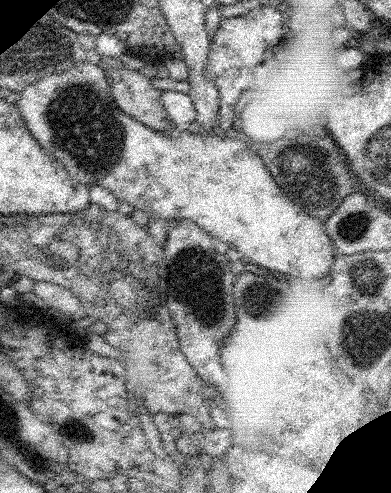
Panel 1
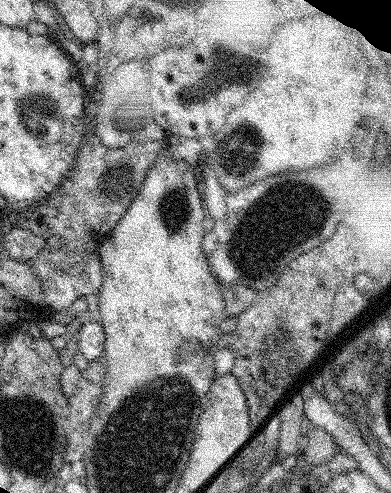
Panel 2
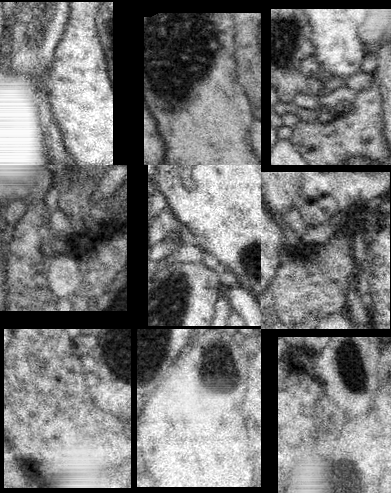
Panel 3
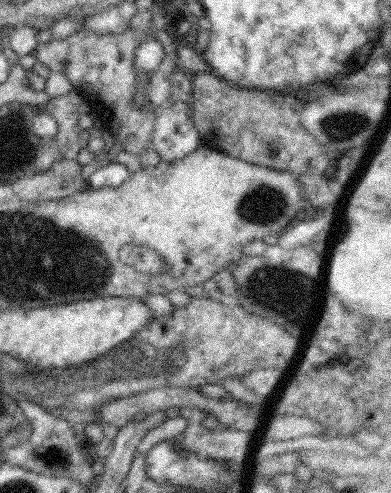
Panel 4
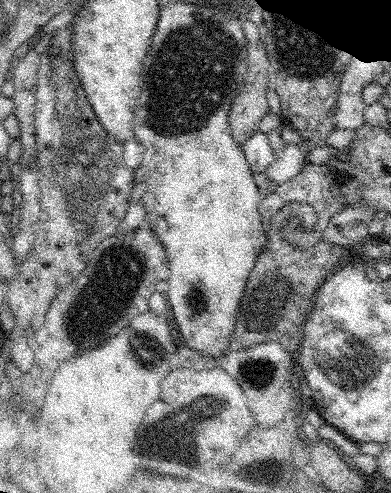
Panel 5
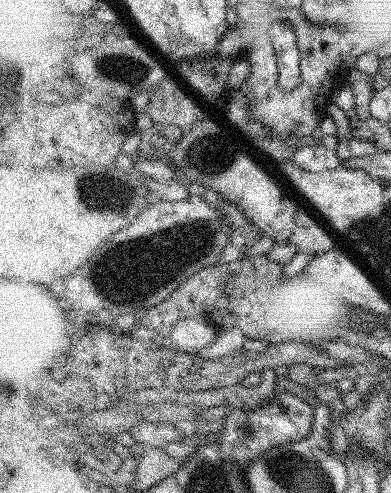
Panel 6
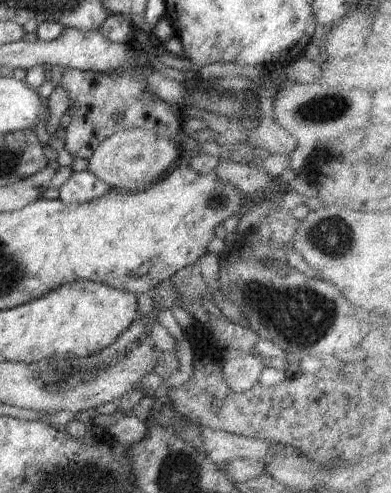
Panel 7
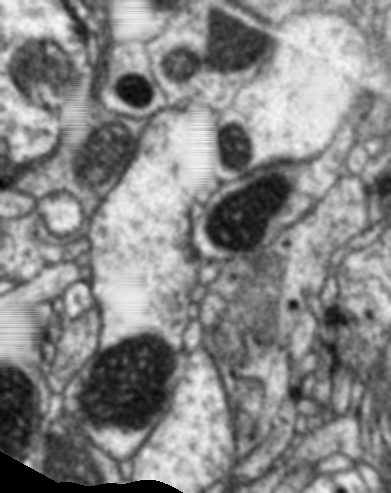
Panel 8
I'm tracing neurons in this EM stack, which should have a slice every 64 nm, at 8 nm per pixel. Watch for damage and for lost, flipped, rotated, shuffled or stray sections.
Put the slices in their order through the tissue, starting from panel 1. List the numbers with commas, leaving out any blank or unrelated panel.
1, 8, 5, 2, 4, 6, 3, 7

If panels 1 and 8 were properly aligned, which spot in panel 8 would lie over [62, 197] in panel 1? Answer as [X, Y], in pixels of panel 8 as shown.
[202, 378]

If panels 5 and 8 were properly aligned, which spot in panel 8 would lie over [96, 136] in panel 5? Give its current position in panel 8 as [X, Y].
[228, 356]

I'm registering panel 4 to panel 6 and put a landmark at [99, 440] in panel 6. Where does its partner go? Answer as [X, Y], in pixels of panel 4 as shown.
[327, 471]

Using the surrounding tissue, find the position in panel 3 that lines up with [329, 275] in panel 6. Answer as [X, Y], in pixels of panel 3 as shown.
[96, 155]

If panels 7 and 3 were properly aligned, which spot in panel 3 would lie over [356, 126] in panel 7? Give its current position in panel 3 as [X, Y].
[340, 409]

